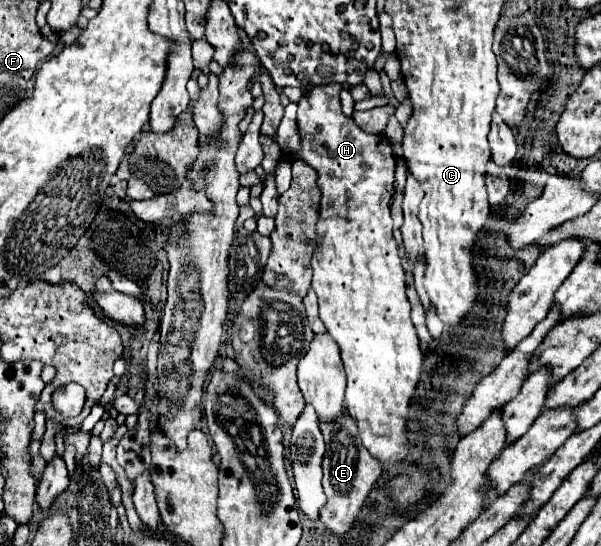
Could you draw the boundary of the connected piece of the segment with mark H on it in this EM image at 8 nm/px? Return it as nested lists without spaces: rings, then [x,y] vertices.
[[[327,84],[315,86],[313,90],[309,90],[309,98],[301,98],[297,110],[301,150],[283,154],[283,158],[289,162],[303,160],[311,168],[315,168],[319,176],[317,186],[321,190],[321,204],[317,222],[317,248],[311,258],[311,288],[319,298],[319,318],[341,348],[341,358],[347,374],[345,402],[349,414],[359,424],[363,446],[381,462],[395,466],[409,452],[409,444],[405,438],[407,418],[403,414],[409,412],[409,402],[423,368],[423,352],[419,348],[419,338],[409,316],[411,306],[405,296],[405,274],[401,268],[401,258],[397,254],[393,220],[389,214],[389,200],[395,194],[395,156],[391,152],[391,144],[383,136],[363,132],[353,122],[353,118],[347,118],[341,112],[339,92],[339,84]]]

